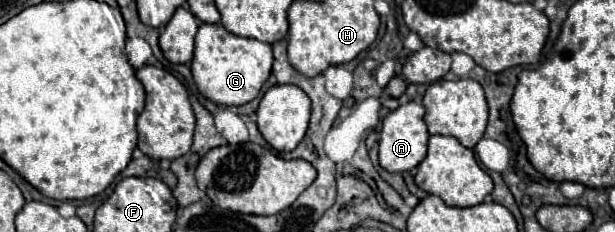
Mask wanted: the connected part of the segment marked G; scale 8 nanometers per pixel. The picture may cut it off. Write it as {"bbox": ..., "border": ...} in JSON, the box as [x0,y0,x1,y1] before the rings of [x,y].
{"bbox":[192,23,272,105],"border":[[[202,23],[196,33],[192,75],[198,91],[216,105],[244,105],[258,97],[272,71],[272,47],[258,39],[244,39],[226,31],[224,25]]]}

